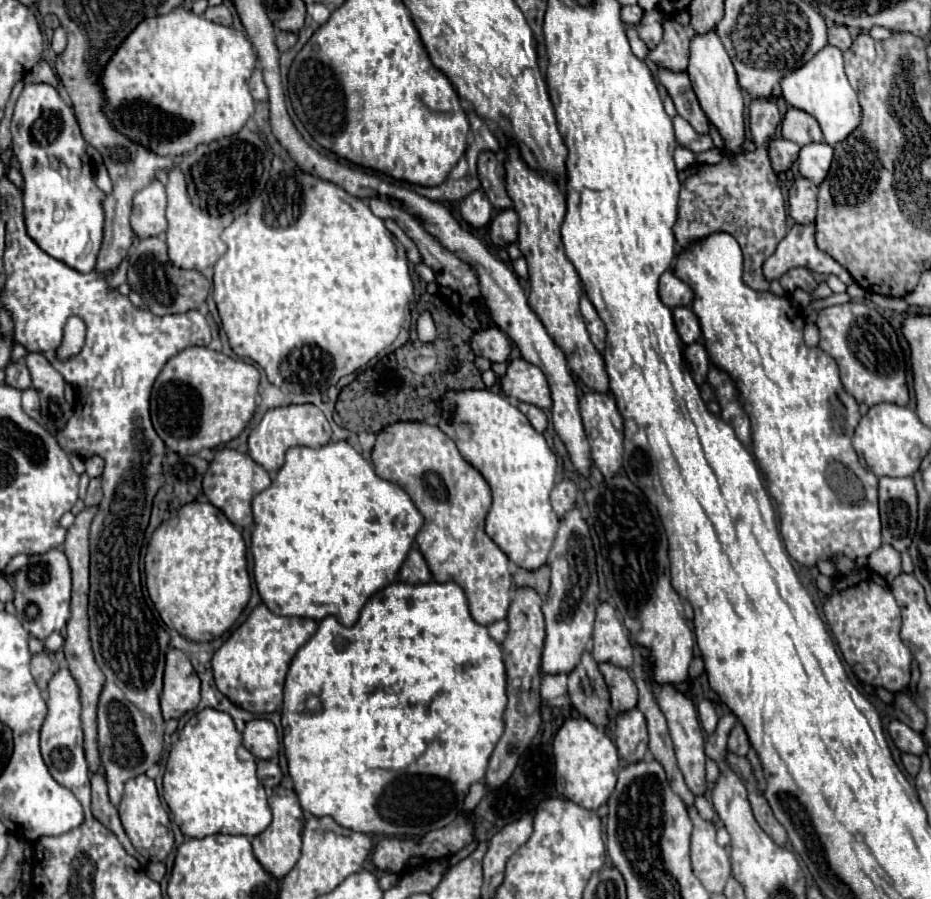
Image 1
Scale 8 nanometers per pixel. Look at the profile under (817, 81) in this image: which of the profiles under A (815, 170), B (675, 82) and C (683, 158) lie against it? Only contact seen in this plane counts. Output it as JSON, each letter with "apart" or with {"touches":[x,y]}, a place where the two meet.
{"A":{"touches":[828,144]},"B":"apart","C":"apart"}

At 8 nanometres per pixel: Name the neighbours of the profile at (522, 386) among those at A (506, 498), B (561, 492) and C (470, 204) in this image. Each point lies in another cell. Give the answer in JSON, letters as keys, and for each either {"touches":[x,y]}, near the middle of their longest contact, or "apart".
{"A":{"touches":[509,398]},"B":"apart","C":"apart"}

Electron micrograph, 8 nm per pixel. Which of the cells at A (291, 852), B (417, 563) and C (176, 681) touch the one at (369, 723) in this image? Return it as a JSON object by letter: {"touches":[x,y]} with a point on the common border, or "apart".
{"A":{"touches":[299,802]},"B":{"touches":[413,583]},"C":"apart"}

